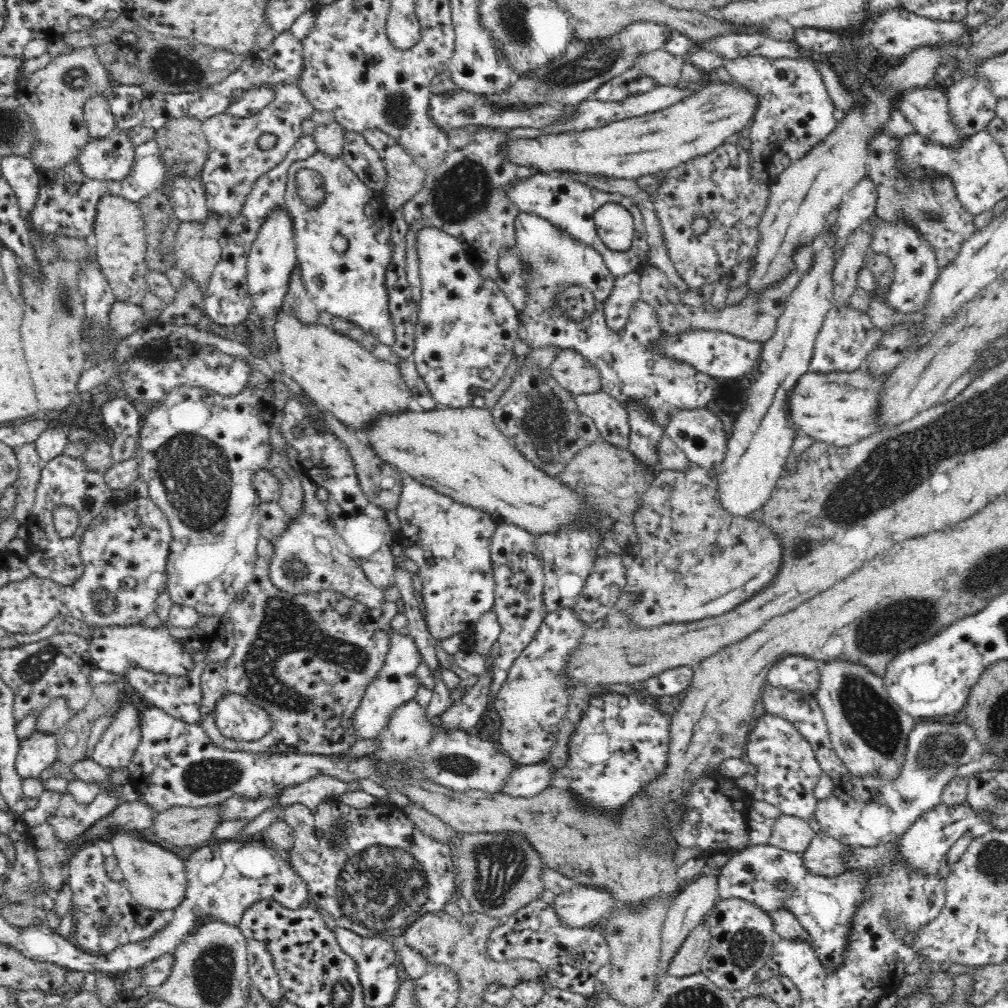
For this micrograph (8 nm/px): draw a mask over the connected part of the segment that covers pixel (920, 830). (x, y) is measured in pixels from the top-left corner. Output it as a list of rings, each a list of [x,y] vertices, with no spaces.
[[[945,803],[938,804],[932,810],[922,814],[917,818],[912,826],[901,835],[899,842],[900,857],[918,873],[922,875],[934,875],[938,873],[939,867],[943,862],[944,856],[949,852],[950,847],[958,838],[962,838],[966,832],[970,832],[977,824],[986,824],[993,822],[991,814],[980,810],[976,812],[970,804],[948,805]]]

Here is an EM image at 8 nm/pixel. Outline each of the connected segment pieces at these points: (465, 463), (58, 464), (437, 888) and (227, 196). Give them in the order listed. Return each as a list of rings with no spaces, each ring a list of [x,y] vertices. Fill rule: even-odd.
[[[486,406],[382,416],[367,431],[373,450],[401,474],[408,474],[462,504],[498,515],[503,523],[518,526],[534,536],[560,530],[595,530],[603,540],[615,532],[616,520],[600,514],[558,476],[548,476],[530,462],[500,432]]]
[[[62,454],[45,463],[35,495],[32,515],[29,516],[30,520],[26,525],[29,530],[27,543],[29,553],[24,561],[29,564],[31,572],[40,578],[49,578],[60,584],[74,584],[82,576],[85,568],[80,556],[83,532],[96,516],[115,503],[113,489],[106,485],[104,475],[100,471],[88,471],[79,457]],[[58,504],[71,506],[80,515],[80,528],[68,538],[60,537],[53,524],[52,510]]]
[[[323,801],[316,808],[292,804],[283,810],[281,818],[295,832],[295,841],[285,856],[286,860],[306,883],[312,902],[326,910],[340,928],[346,928],[361,937],[382,936],[397,947],[402,943],[402,934],[398,931],[414,924],[423,914],[442,911],[444,904],[450,903],[454,896],[454,876],[457,872],[450,847],[447,843],[426,836],[398,805],[376,804],[360,810],[342,802]],[[336,824],[345,826],[347,832],[345,843],[338,852],[334,851],[334,845],[330,843]]]
[[[296,84],[276,87],[274,100],[249,117],[220,113],[203,120],[202,130],[209,142],[209,155],[200,179],[206,193],[206,204],[223,227],[241,213],[254,183],[286,158],[288,151],[303,135],[302,122],[312,119],[314,114],[315,108]],[[266,133],[276,136],[276,144],[273,148],[263,150],[258,140]]]

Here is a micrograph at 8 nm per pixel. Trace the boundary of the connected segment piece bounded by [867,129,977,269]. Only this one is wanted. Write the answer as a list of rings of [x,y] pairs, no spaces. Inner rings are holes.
[[[884,132],[876,135],[869,146],[867,174],[876,185],[878,193],[875,214],[886,222],[894,222],[896,218],[905,218],[909,224],[932,245],[936,251],[936,261],[939,268],[944,268],[954,261],[961,250],[962,244],[969,240],[977,231],[974,227],[974,215],[965,210],[956,196],[954,185],[948,177],[938,173],[931,179],[900,179],[896,166],[897,137]]]

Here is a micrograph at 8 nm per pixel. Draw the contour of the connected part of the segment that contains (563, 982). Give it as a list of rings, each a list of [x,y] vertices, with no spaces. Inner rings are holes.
[[[537,899],[505,917],[488,934],[486,955],[496,962],[512,959],[536,961],[540,965],[543,978],[551,986],[588,998],[599,988],[596,973],[609,962],[610,949],[601,928],[564,927],[560,925],[553,905],[545,905]]]

